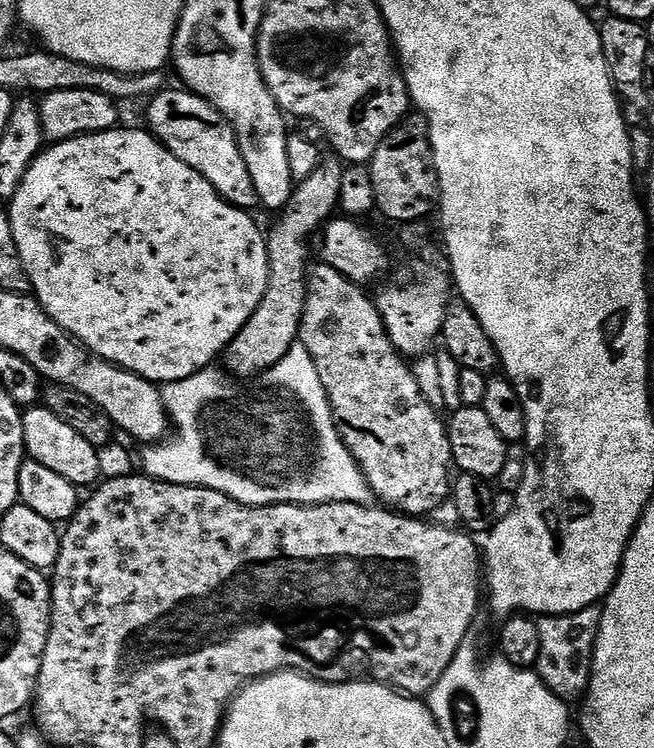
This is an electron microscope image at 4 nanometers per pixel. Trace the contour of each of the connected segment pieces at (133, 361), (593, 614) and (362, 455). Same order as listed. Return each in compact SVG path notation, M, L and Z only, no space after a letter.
M117 126L108 132L91 132L88 136L75 136L45 147L38 159L30 166L26 178L18 186L16 195L10 201L12 233L16 253L24 263L28 283L44 312L50 314L62 330L70 333L84 347L103 360L117 364L127 372L151 380L157 386L172 384L198 374L213 363L216 355L223 353L232 343L242 326L254 314L268 289L268 241L260 233L251 211L236 208L216 193L216 188L186 160L179 160L166 144L160 143L151 131L140 128Z
M593 606L565 616L541 616L538 623L542 634L542 650L534 671L554 695L565 702L583 697L592 677L592 655L600 629L600 608Z
M320 262L311 269L308 282L308 297L304 307L304 317L300 323L299 343L303 344L305 350L314 358L314 366L318 370L318 378L322 378L322 386L328 392L328 401L332 407L332 413L336 419L336 425L340 431L340 437L344 439L345 446L350 450L350 454L356 459L356 464L364 472L368 484L372 487L373 493L377 497L381 496L385 505L399 510L407 515L417 518L427 517L427 512L432 512L440 503L447 501L450 496L450 485L454 480L454 461L452 458L452 447L448 437L448 426L445 417L440 417L437 405L432 404L422 394L420 389L419 375L414 371L407 359L400 355L399 350L394 346L394 342L388 337L388 331L384 328L384 319L380 317L380 311L376 309L375 299L363 292L361 285L348 276L343 276L338 270L334 270L329 264Z

